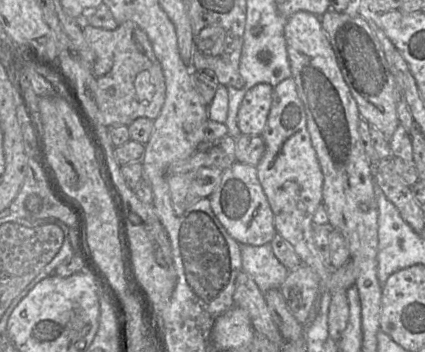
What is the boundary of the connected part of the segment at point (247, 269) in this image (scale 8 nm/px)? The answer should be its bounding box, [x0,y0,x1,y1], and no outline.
[241,244,289,294]

